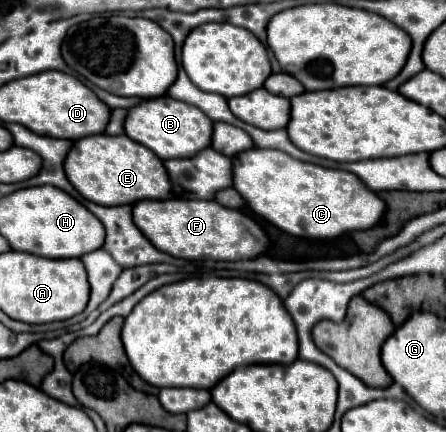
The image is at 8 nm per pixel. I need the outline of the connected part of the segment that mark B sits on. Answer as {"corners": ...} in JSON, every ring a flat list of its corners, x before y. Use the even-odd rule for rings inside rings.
{"corners":[[171,96,141,100,137,106,129,108,125,118,125,134,153,150,161,160,171,158,191,158,199,150,211,146,213,122,195,106,187,102,179,102]]}

